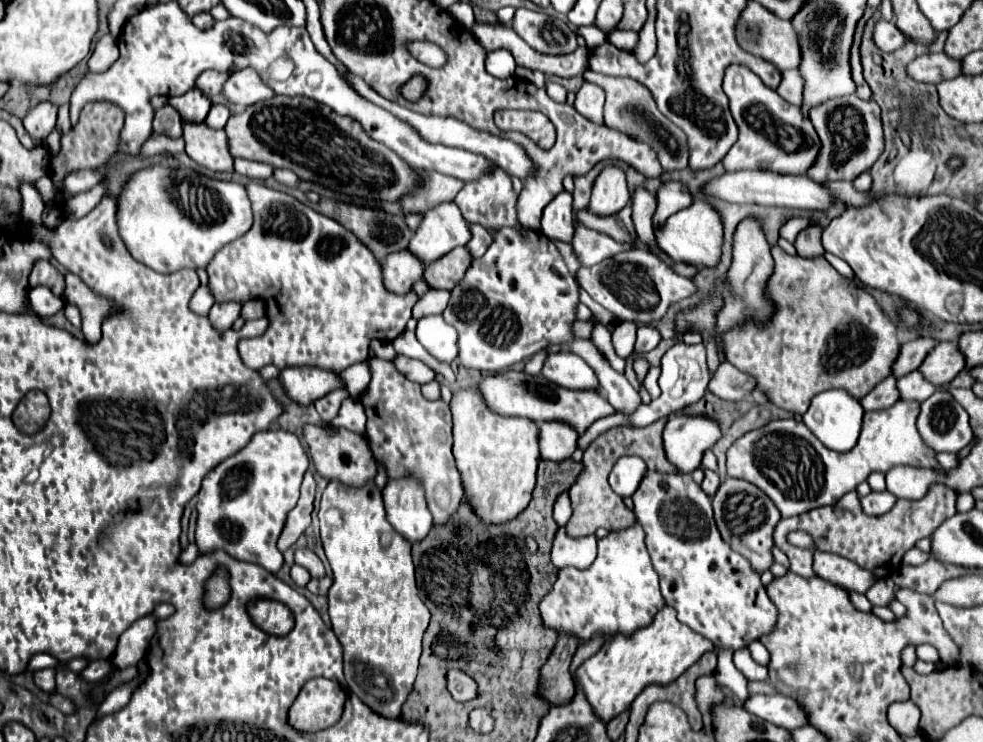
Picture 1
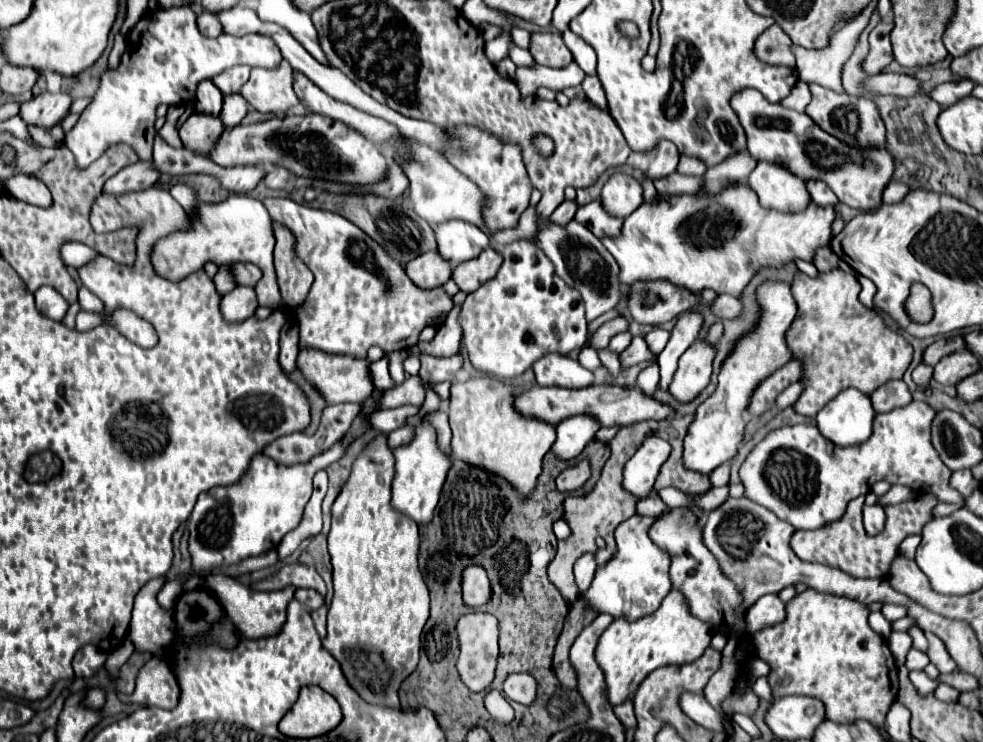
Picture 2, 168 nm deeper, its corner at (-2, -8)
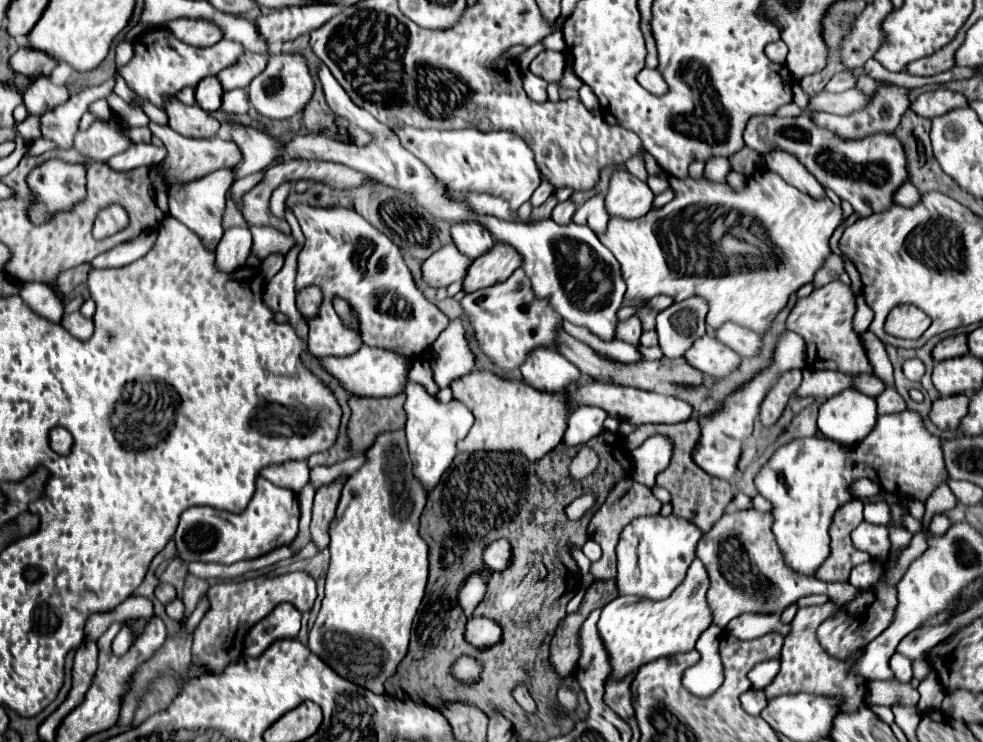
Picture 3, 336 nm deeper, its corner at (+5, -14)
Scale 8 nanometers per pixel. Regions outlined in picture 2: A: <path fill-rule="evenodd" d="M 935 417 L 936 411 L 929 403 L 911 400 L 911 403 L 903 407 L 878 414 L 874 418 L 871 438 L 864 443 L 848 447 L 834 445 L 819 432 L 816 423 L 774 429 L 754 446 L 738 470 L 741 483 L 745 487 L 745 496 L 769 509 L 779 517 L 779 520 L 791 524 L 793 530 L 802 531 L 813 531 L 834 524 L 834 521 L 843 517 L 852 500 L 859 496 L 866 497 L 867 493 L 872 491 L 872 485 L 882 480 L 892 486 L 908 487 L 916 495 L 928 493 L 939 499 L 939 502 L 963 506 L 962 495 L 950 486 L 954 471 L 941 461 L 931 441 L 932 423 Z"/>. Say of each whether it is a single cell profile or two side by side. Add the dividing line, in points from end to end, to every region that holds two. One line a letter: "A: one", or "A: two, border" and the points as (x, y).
A: one

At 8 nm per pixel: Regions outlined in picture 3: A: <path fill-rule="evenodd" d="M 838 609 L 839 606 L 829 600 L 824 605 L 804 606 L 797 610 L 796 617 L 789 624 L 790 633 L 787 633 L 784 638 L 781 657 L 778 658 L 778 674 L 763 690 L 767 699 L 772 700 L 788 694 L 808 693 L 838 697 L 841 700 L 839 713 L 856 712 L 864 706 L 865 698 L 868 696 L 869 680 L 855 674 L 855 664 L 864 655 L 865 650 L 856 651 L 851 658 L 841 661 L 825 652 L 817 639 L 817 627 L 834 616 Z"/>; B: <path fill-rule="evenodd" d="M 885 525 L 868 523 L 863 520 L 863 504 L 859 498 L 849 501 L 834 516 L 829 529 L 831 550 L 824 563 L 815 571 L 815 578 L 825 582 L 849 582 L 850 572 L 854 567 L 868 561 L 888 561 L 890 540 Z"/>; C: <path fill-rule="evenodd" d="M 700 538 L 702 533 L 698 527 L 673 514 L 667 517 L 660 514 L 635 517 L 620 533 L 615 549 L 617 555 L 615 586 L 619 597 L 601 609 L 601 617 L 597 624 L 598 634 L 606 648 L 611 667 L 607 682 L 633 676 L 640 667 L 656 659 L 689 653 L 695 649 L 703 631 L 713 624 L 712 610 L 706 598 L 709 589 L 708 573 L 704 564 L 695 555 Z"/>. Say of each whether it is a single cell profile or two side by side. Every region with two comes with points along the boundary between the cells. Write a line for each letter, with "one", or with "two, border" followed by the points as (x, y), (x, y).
A: one
B: two, border (863, 520), (851, 531), (851, 540), (855, 546), (864, 550), (873, 559)
C: two, border (695, 557), (691, 561), (683, 580), (665, 598), (649, 600), (633, 595), (619, 596)

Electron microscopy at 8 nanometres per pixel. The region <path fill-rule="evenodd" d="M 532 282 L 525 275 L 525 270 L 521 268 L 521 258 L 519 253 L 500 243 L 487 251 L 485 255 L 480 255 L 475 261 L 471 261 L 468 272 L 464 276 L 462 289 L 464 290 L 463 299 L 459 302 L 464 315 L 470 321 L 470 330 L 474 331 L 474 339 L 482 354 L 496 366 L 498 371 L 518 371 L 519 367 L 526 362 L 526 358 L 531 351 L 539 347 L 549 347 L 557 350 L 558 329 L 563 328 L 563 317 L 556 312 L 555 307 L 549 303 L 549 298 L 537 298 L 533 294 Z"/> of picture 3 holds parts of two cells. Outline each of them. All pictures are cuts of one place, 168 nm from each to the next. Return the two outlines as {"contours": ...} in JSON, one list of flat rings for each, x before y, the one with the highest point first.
{"contours":[[[495,243,485,255,471,261,462,282,462,289,464,293,472,293,496,285,508,279,519,266,521,258,512,246]],[[521,266,514,270,514,273,503,282,496,283,490,287,466,293,459,302,460,308,463,309,464,315,470,321,470,330,474,331,474,339,482,354,496,366,498,371,518,371,519,367,526,362,526,358,531,351,539,347,549,347,557,350,558,329,563,328,563,317,556,312,555,307,549,303,549,298,537,298,533,294,532,282,525,275,525,270]]]}

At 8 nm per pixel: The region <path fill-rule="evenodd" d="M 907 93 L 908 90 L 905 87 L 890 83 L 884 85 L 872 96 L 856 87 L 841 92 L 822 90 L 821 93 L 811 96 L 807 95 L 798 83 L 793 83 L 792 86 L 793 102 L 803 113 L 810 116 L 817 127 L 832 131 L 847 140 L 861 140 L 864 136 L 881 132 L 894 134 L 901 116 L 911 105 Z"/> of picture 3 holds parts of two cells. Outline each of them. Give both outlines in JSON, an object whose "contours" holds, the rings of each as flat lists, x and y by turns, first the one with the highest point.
{"contours":[[[793,83,792,86,793,102,796,103,797,107,800,107,800,110,803,113,810,116,810,119,812,119,817,127,832,131,835,135,839,135,839,137,843,137,847,140,861,140,864,136,881,132,894,134,895,129,897,129,897,126,900,123,901,116,911,105,907,98,907,93,908,90,905,87,888,83,871,96,871,100,869,100,867,107,860,108,860,110,855,111,852,114,842,116,835,113,811,110,809,108,811,95,807,95,806,91,804,91,798,83]],[[856,87,841,92,822,90,821,93,811,96,809,108,845,116,860,110,860,108,867,107,869,100,871,100,871,96,856,89]]]}

